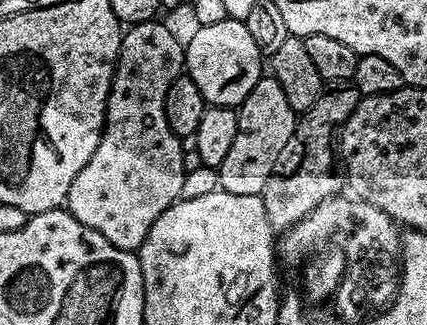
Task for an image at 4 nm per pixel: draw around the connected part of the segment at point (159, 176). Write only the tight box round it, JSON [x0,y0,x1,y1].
[65,19,185,251]

